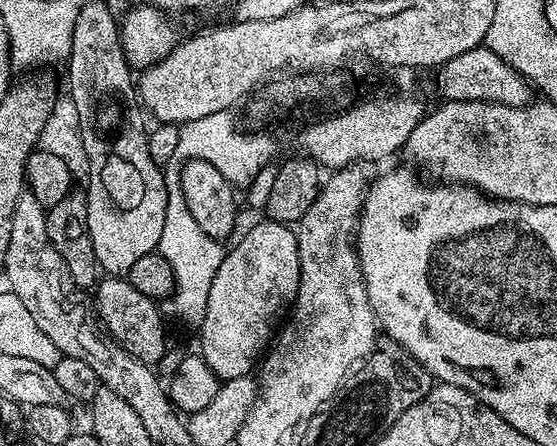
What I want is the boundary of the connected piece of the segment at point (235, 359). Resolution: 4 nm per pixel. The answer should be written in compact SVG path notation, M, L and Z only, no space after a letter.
M262 222L249 228L239 244L224 254L217 297L205 305L203 321L197 328L198 350L221 381L251 375L256 370L299 292L296 232L286 223Z

